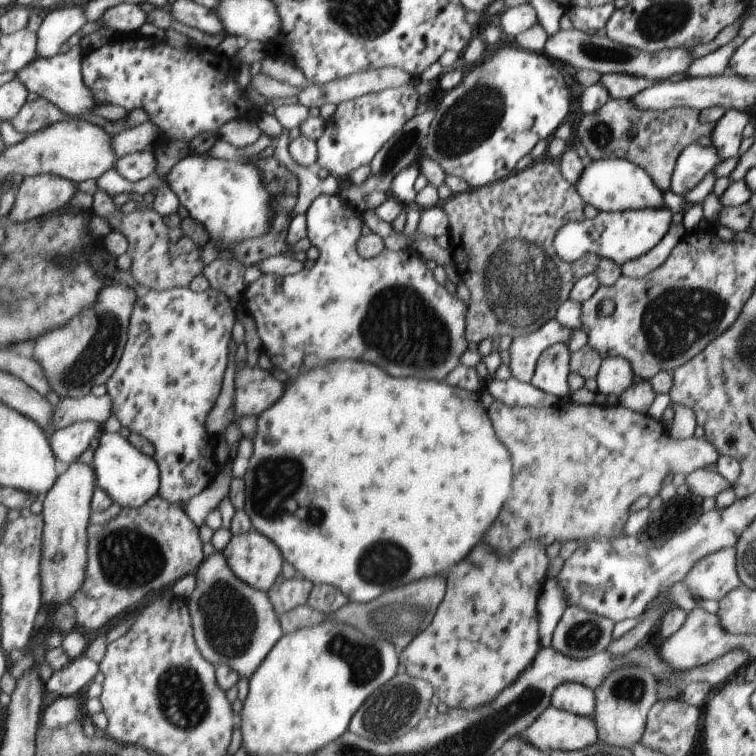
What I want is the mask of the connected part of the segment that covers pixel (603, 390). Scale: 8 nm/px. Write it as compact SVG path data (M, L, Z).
M608 357L603 359L597 372L595 382L597 383L596 393L606 396L621 397L633 384L636 383L636 376L632 368L620 357Z

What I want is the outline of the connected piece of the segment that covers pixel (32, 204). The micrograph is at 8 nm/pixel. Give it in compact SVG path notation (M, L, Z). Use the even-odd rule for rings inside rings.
M52 173L23 178L18 187L14 206L7 218L15 223L59 212L70 204L78 192L75 182Z

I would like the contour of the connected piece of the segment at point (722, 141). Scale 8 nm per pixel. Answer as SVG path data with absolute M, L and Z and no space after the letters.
M727 109L714 124L712 145L721 162L738 155L741 133L747 122L749 118L745 112Z

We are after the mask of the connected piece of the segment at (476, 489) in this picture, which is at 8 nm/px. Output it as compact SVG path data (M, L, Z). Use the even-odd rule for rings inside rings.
M333 362L333 366L325 366L321 370L315 370L313 374L301 374L301 378L295 378L293 384L285 386L285 392L283 392L281 400L257 418L257 430L253 442L255 446L254 456L250 463L250 470L243 479L246 483L246 508L244 511L252 519L255 530L276 543L276 546L281 550L281 555L284 556L284 560L294 567L297 575L307 579L308 582L313 582L313 585L327 584L333 586L348 601L355 603L369 603L380 595L392 589L405 586L405 584L410 584L413 580L419 580L419 578L437 577L437 574L441 574L441 572L449 570L451 566L455 566L457 562L461 562L471 552L471 548L485 536L487 528L495 522L495 518L499 516L501 508L507 504L509 490L511 490L511 476L513 476L513 472L511 472L511 468L513 468L511 466L511 454L507 452L507 447L499 442L497 431L490 420L487 420L485 408L481 406L481 400L479 400L479 396L477 396L475 391L451 387L445 380L429 379L429 382L419 382L417 378L393 378L393 376L385 374L381 368L371 366L371 364L363 364L363 362Z

